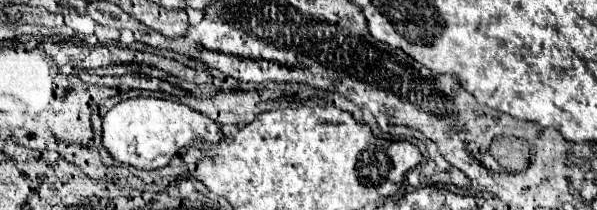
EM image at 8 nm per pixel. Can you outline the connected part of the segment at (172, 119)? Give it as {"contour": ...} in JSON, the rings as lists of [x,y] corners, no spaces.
{"contour":[[[134,97],[120,101],[104,115],[102,143],[118,163],[126,163],[136,169],[162,169],[182,147],[202,141],[214,143],[222,137],[222,129],[216,121],[188,105],[170,99]]]}

